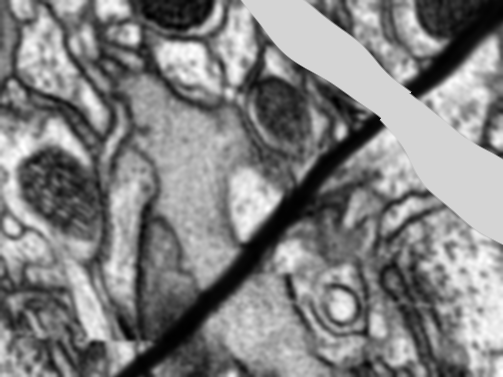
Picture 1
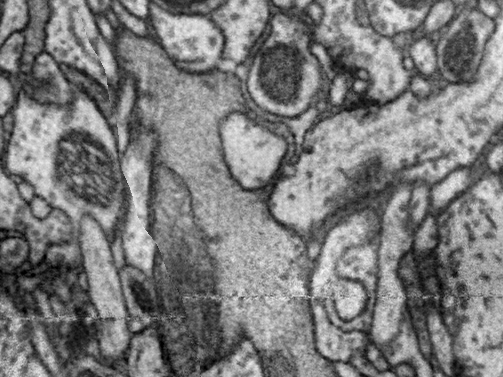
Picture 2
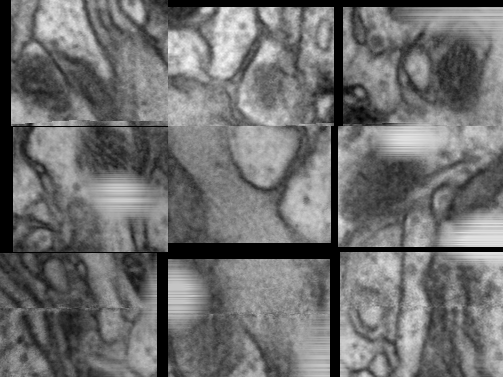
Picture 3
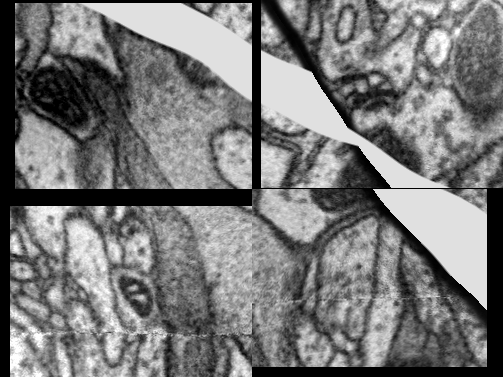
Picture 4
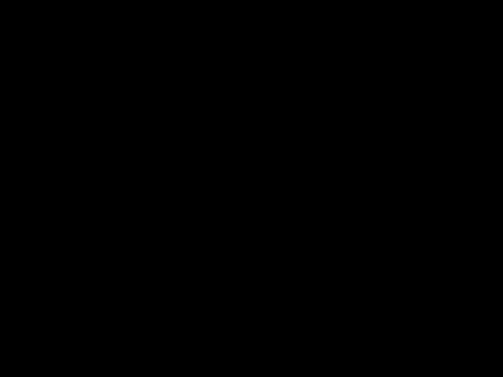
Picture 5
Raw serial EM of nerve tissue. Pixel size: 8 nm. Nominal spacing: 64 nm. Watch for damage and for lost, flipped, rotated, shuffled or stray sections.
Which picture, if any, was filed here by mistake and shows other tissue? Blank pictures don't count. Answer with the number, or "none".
none

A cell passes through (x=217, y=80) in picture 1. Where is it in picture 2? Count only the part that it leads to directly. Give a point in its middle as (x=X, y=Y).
(x=196, y=45)

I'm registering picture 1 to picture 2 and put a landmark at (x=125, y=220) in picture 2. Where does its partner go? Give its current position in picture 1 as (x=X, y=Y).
(x=100, y=243)

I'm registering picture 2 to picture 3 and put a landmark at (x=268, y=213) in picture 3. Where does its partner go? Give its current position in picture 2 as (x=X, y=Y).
(x=254, y=212)

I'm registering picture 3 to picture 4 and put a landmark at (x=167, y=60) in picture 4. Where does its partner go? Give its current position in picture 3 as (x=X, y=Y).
(x=148, y=50)

